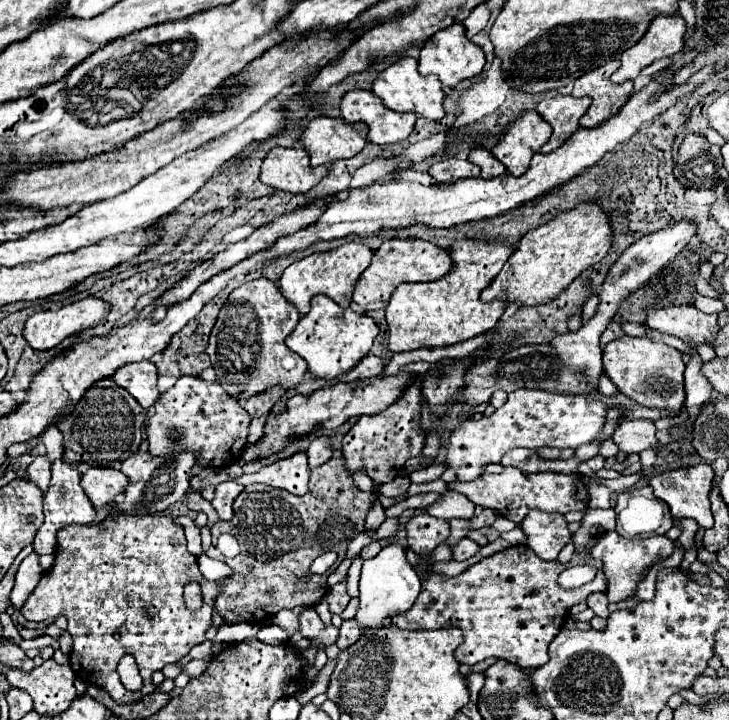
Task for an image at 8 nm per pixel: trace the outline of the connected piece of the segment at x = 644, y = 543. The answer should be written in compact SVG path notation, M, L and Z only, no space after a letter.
M617 531L601 533L599 543L593 547L593 557L603 561L603 573L607 577L607 599L609 603L619 603L635 593L641 581L641 573L657 559L667 559L673 553L673 543L667 537L647 537L647 539L625 539Z

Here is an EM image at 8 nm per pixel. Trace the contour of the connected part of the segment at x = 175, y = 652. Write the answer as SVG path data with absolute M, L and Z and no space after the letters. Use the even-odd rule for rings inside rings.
M165 513L143 517L121 515L119 519L109 517L103 527L73 525L61 529L57 535L55 565L41 577L37 589L23 605L21 613L27 621L35 623L63 615L69 623L69 633L73 637L69 665L73 667L75 675L85 683L103 687L117 703L135 703L157 689L151 681L151 675L155 671L161 671L169 663L179 663L191 651L191 647L205 641L205 631L211 627L211 613L217 595L219 585L201 575L197 567L197 557L187 551L185 533L183 529L177 529L173 517ZM191 579L201 585L203 607L199 611L187 611L185 607L183 587ZM123 655L133 655L139 665L143 677L143 689L139 693L127 691L119 681L117 665Z

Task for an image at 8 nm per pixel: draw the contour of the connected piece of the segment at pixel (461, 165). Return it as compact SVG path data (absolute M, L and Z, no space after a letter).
M457 157L443 159L439 163L433 163L429 169L429 175L433 177L435 185L445 185L445 183L455 183L457 179L467 179L467 177L479 177L481 169L469 161L461 161Z

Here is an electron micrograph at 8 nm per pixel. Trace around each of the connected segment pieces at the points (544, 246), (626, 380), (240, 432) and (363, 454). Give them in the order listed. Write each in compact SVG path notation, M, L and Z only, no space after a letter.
M581 203L573 211L559 213L547 225L529 231L495 277L495 281L481 293L481 301L489 303L501 299L507 303L519 303L521 307L543 305L559 297L587 267L599 263L611 243L611 225L607 213L593 203Z
M621 337L605 345L603 349L603 371L615 383L619 393L631 397L645 407L661 407L669 413L677 413L685 401L681 353L661 341L651 341L647 337Z
M179 377L153 405L153 417L147 419L145 433L153 457L173 459L173 455L179 455L181 451L193 451L197 463L193 465L191 477L195 477L203 469L221 469L229 465L225 461L239 459L247 445L249 423L249 413L237 399L229 397L217 381L209 383L201 377Z
M415 381L391 407L377 415L361 417L357 425L353 425L351 431L343 437L341 451L345 459L345 469L349 473L365 471L371 477L373 485L379 487L399 477L403 473L405 461L409 457L417 457L423 449L423 443L425 429L421 425L421 385Z

